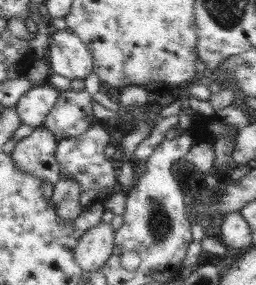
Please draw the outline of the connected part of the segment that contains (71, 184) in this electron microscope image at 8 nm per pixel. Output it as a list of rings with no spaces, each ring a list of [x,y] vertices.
[[[62,177],[55,185],[53,202],[59,216],[65,221],[74,221],[85,208],[80,203],[80,193],[83,189],[77,181],[72,178]]]

